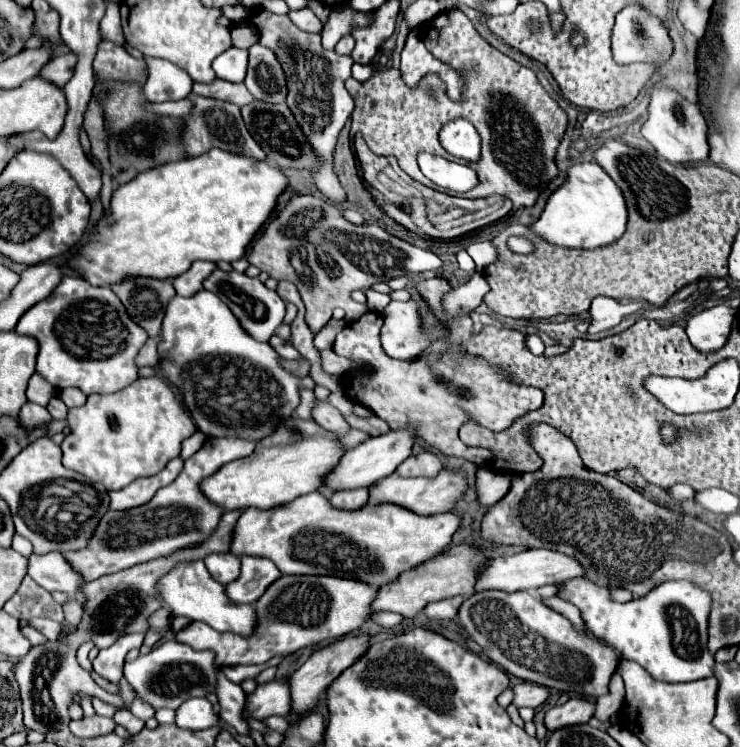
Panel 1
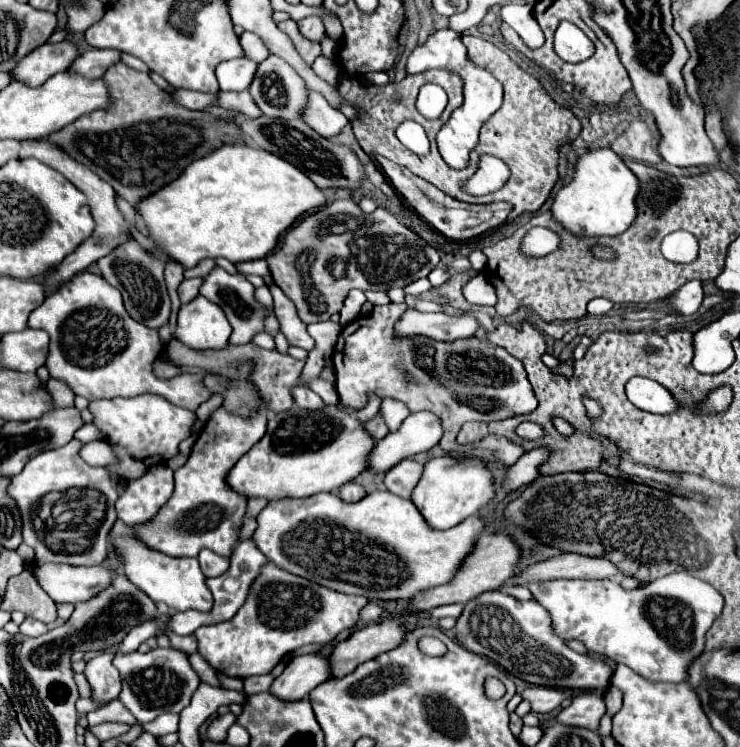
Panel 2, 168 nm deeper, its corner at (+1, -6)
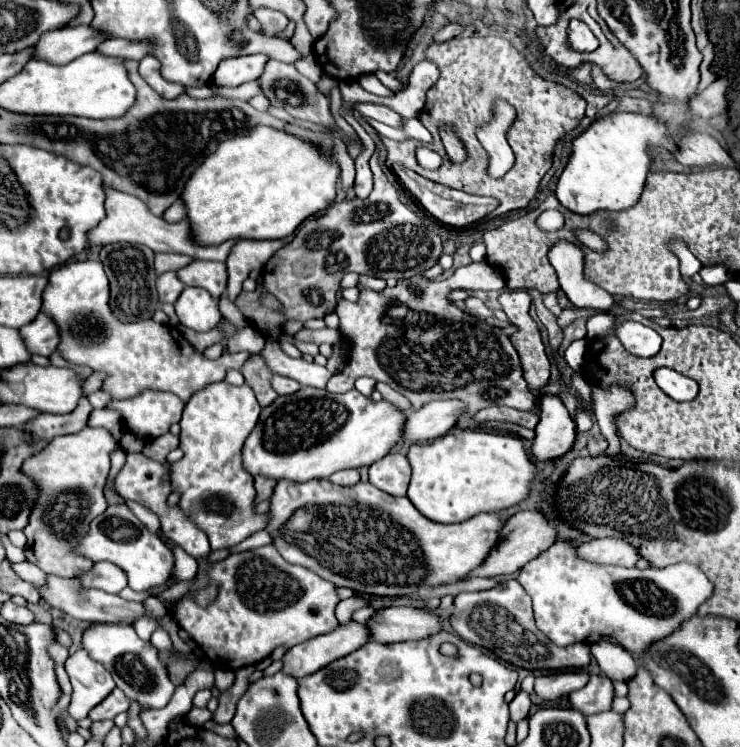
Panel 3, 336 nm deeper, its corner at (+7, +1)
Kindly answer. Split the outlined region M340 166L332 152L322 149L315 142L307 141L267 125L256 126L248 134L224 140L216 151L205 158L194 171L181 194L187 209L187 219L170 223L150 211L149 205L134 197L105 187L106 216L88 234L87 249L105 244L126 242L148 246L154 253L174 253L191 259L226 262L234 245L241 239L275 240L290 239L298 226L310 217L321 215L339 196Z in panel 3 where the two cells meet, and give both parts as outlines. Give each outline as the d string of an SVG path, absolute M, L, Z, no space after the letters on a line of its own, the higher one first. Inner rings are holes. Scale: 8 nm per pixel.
M261 125L248 134L224 140L194 171L181 194L194 241L216 246L233 239L290 239L302 222L321 215L338 200L340 172L332 152L283 129Z
M105 187L104 190L107 214L88 234L88 250L95 246L102 247L105 244L126 242L148 246L154 253L174 253L186 255L195 260L226 262L232 248L240 241L233 239L216 246L201 246L194 241L189 220L184 219L176 223L167 222L163 217L150 211L149 205L140 198L134 197L133 194L112 190L110 187Z

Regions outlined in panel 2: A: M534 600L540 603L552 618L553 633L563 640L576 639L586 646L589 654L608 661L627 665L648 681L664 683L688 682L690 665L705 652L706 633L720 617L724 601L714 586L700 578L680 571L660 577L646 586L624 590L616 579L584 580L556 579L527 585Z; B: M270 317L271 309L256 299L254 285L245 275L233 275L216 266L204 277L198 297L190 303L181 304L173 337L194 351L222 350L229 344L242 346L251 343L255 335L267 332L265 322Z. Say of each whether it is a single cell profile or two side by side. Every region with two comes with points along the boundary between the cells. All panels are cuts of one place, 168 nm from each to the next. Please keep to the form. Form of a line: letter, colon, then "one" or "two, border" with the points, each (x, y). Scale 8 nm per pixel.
A: one
B: two, border (199, 295), (202, 294), (215, 302), (225, 314), (231, 329), (229, 343)

